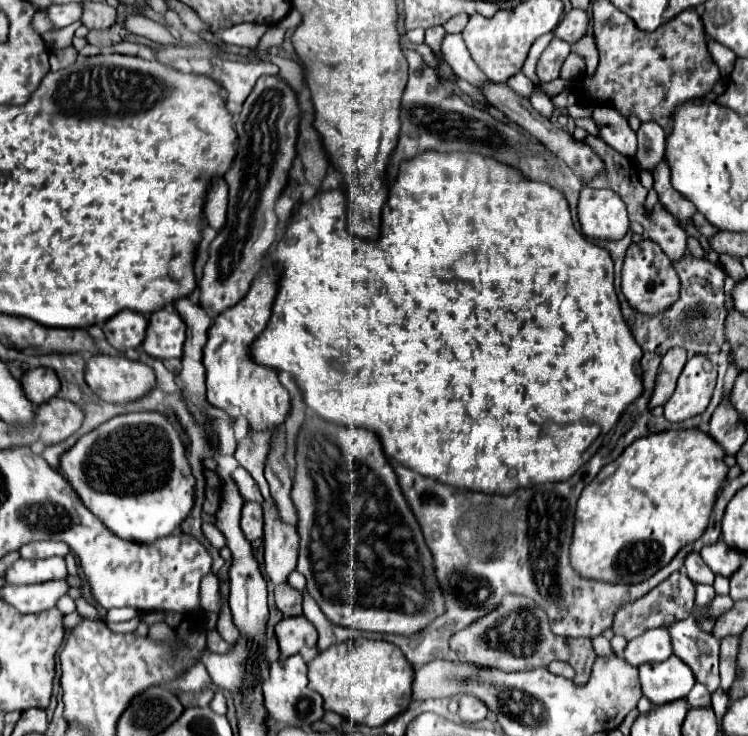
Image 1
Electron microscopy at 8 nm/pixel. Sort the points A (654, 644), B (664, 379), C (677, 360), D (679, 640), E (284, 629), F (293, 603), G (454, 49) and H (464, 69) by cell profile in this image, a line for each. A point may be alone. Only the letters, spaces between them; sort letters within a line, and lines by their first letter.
A
B C
D
E
F
G H

